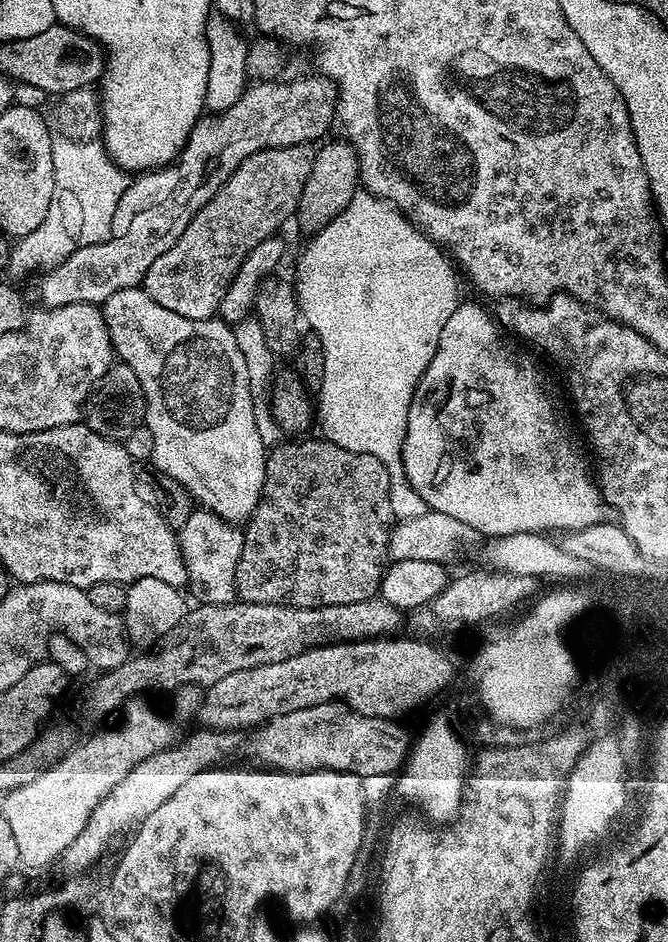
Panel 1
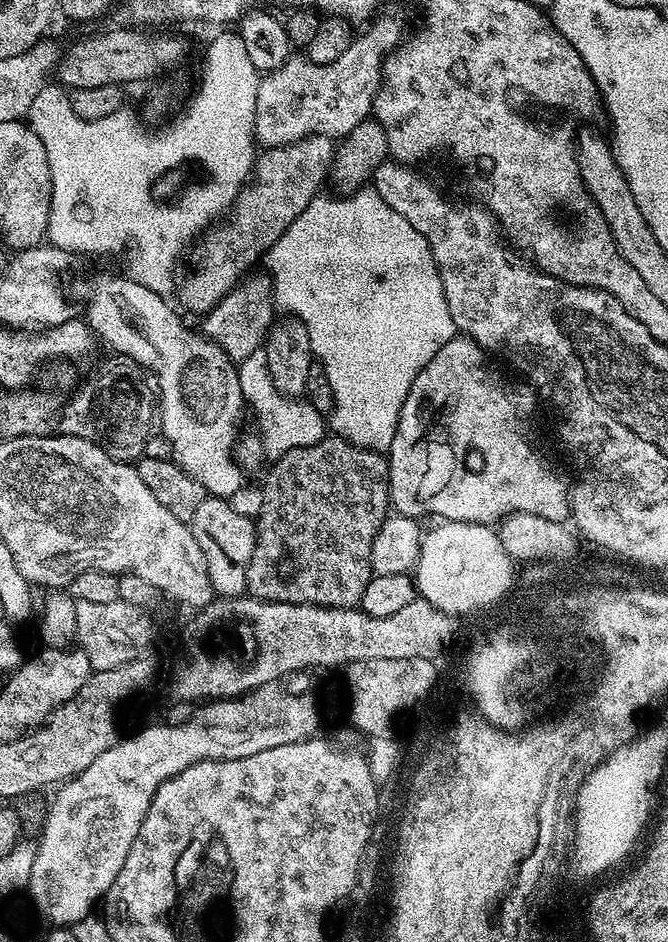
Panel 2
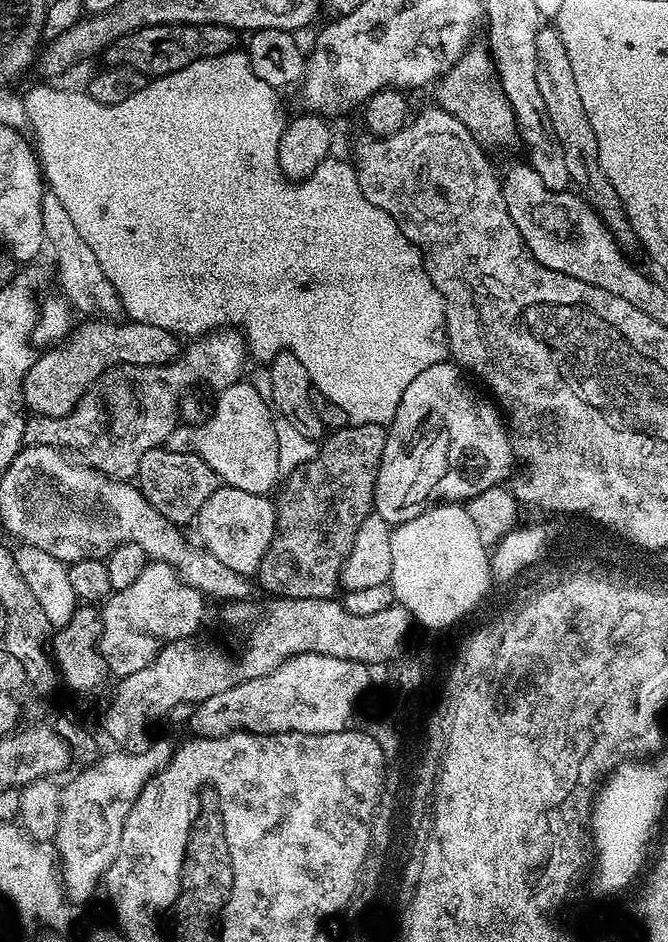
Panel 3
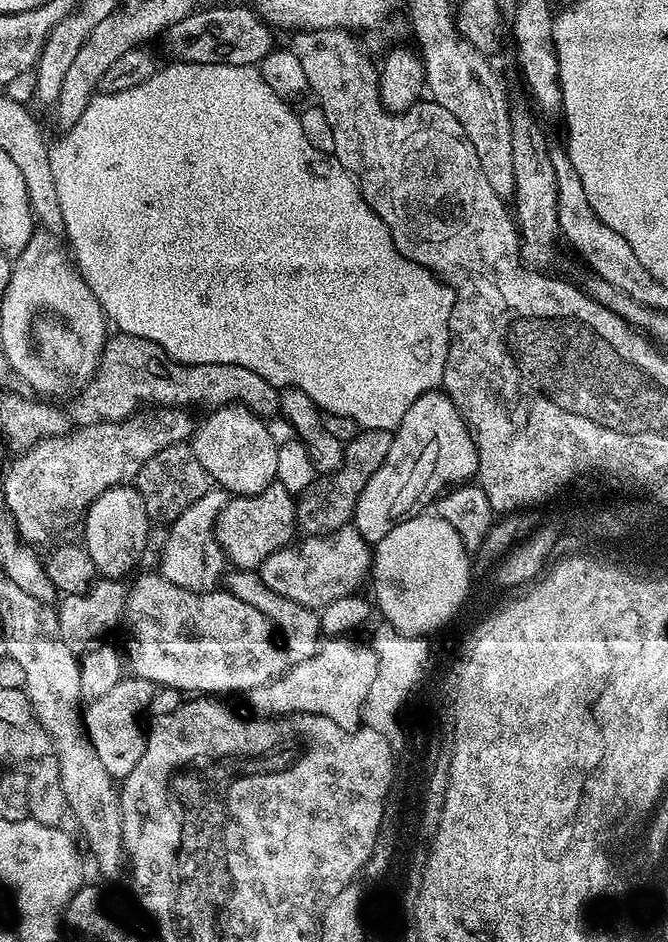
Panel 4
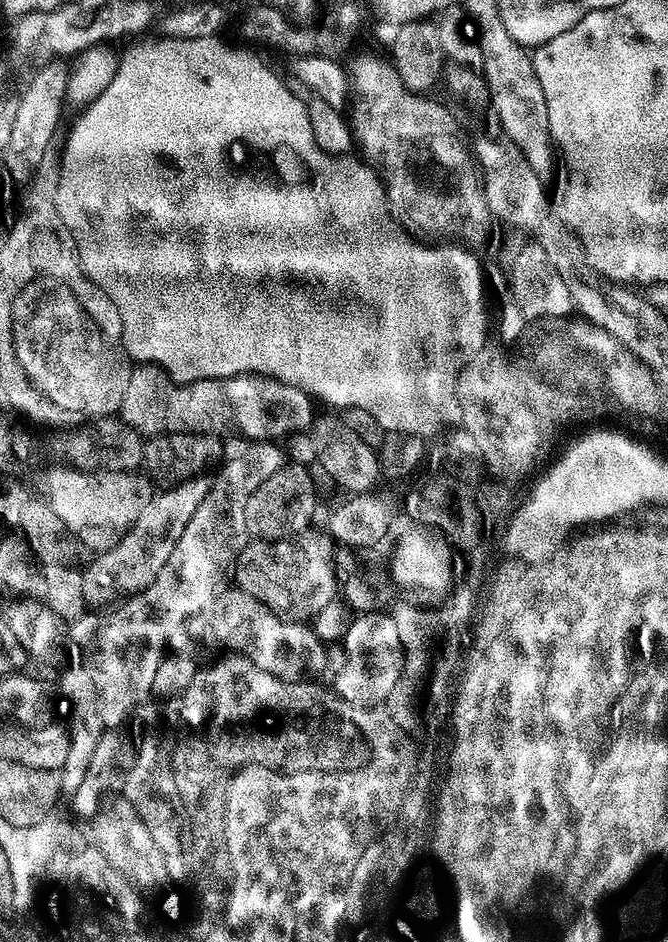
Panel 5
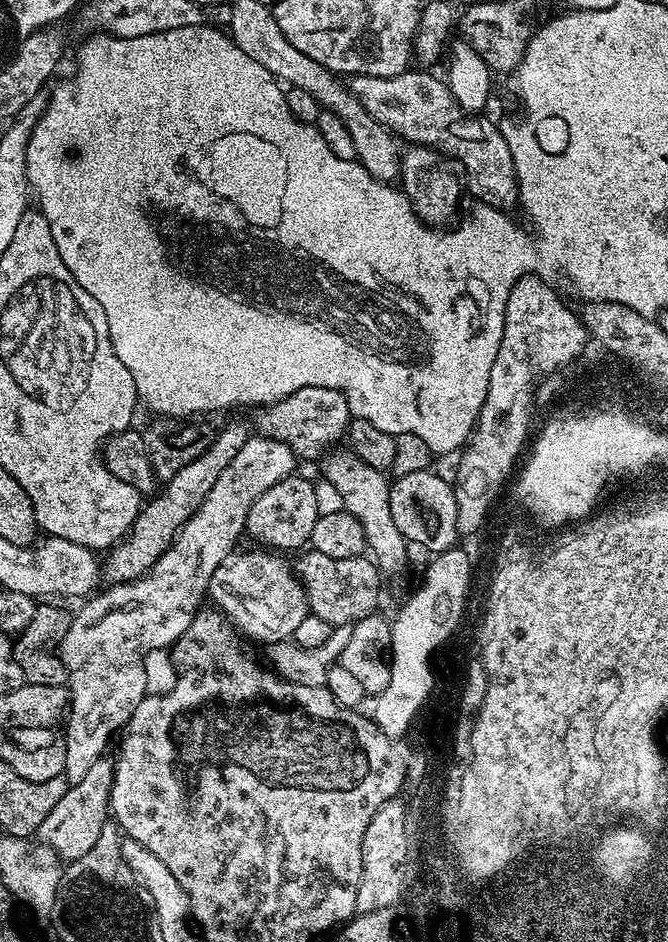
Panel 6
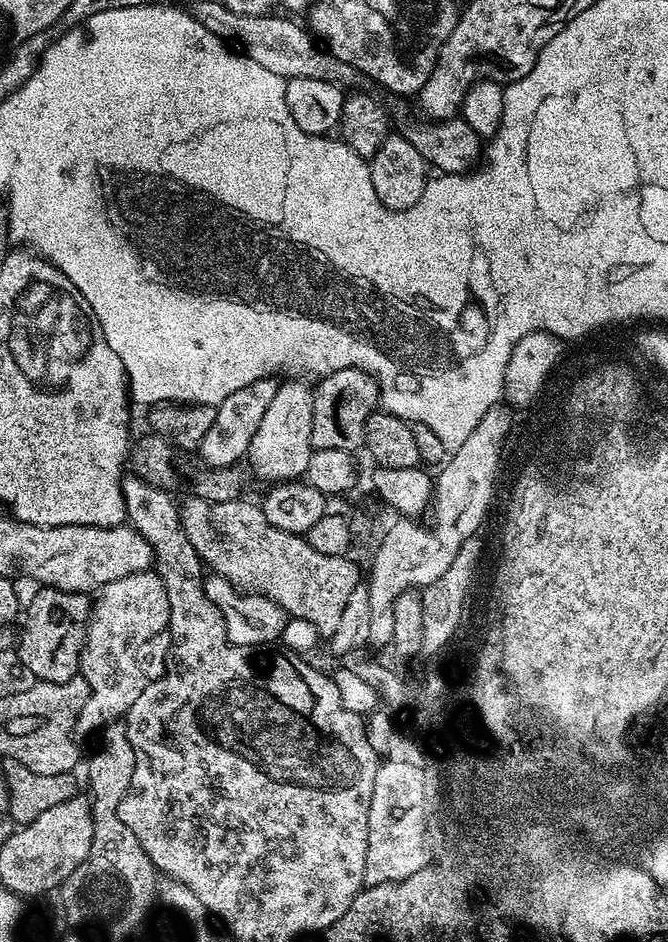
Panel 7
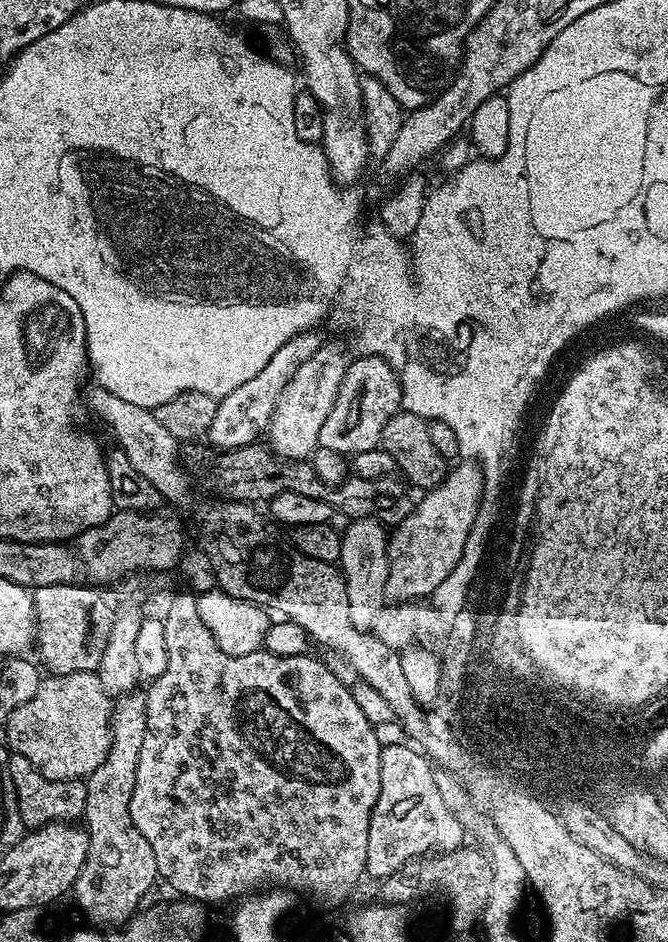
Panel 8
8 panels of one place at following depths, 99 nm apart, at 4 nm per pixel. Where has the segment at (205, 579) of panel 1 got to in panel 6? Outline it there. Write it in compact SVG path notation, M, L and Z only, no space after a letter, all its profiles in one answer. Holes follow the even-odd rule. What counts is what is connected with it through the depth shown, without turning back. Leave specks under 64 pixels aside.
M297 474L287 476L286 479L270 486L270 490L266 490L266 494L262 494L262 498L258 498L254 506L250 506L247 533L272 548L280 546L303 549L311 541L314 522L322 514L320 500L316 497L316 486L313 481L303 480Z

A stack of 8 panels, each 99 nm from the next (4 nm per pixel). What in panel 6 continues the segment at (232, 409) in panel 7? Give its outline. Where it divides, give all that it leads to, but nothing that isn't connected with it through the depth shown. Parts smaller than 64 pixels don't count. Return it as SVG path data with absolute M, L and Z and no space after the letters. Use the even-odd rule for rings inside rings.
M230 421L221 432L217 431L213 435L212 445L205 452L198 458L194 458L190 466L182 466L182 470L178 470L178 474L174 474L174 478L167 480L163 487L141 507L138 518L132 523L127 536L107 553L108 561L103 561L102 576L104 580L108 579L109 585L137 580L139 576L144 576L156 565L158 558L162 558L164 551L176 539L180 527L192 517L196 507L206 498L206 494L210 494L222 470L226 470L226 466L234 462L238 450L246 446L249 438L250 431L248 432L246 421Z

